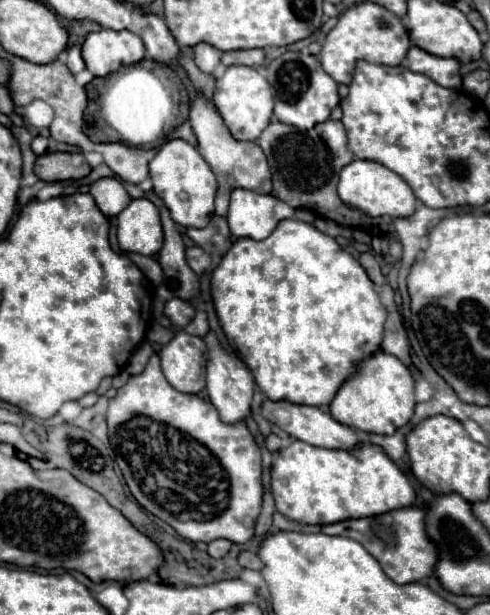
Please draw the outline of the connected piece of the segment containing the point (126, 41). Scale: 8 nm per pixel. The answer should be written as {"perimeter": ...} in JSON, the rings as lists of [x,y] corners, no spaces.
{"perimeter":[[[100,29],[96,33],[90,33],[82,45],[86,67],[96,77],[118,71],[122,65],[138,63],[144,59],[144,55],[144,43],[132,31]]]}

